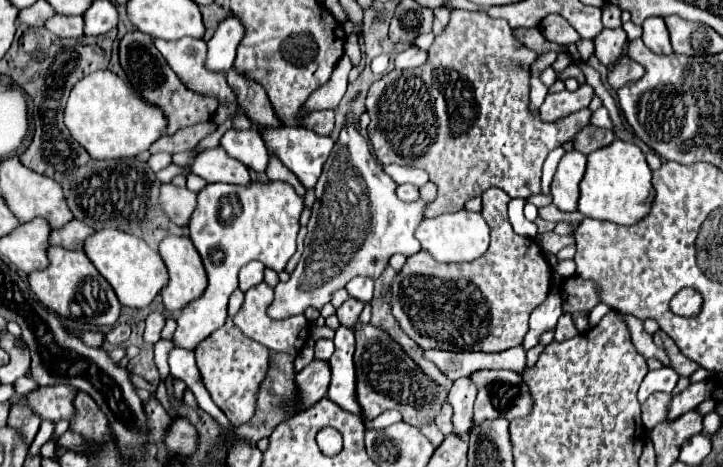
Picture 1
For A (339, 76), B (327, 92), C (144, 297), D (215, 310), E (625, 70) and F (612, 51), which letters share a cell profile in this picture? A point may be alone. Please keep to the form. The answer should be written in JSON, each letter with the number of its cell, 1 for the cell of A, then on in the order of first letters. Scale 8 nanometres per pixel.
{"A":1,"B":1,"C":2,"D":3,"E":4,"F":5}

